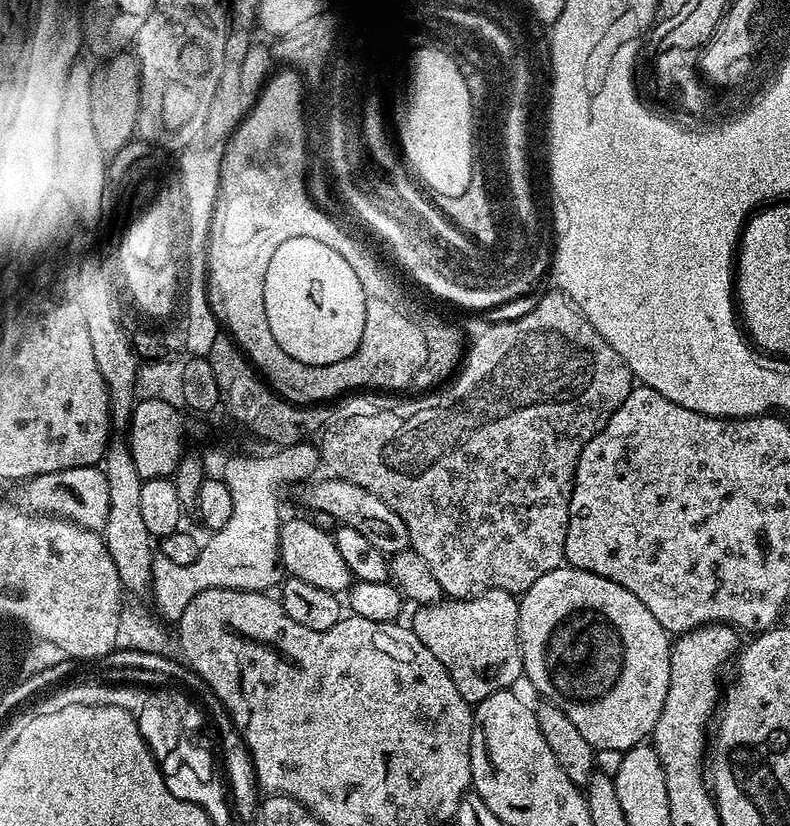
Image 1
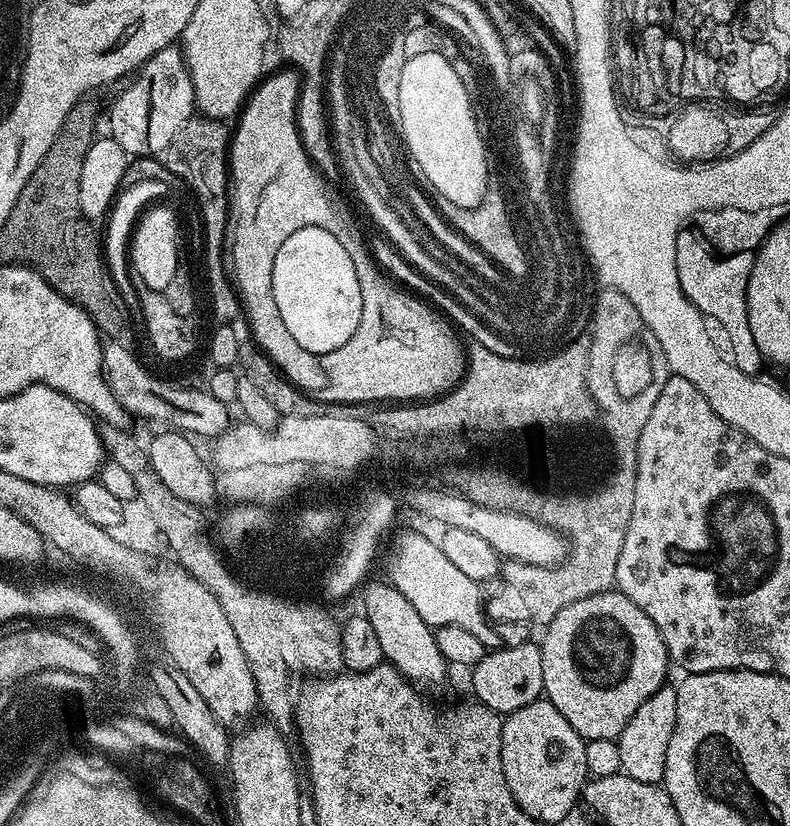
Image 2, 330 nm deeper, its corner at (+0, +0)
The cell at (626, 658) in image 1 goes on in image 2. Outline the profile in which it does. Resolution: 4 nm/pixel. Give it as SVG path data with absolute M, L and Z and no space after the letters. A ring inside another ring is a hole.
M618 590L599 592L590 598L570 602L570 606L554 614L543 632L544 640L539 641L543 695L585 741L598 738L616 740L626 722L634 718L634 710L638 710L638 706L642 706L650 694L665 687L667 680L664 679L670 669L666 642L662 642L662 634L658 634L658 626L654 626L643 610L634 606L634 602L630 602L630 598Z

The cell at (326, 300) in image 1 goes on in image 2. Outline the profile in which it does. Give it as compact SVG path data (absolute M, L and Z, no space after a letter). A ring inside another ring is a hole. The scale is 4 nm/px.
M308 227L290 234L290 238L282 242L282 250L278 250L274 258L272 293L274 302L278 302L282 322L286 322L286 330L290 330L294 342L298 342L302 350L317 358L330 350L338 350L338 346L346 346L346 342L350 342L350 334L354 334L355 328L358 327L358 318L362 318L363 292L358 288L354 265L350 262L345 247L327 230Z

